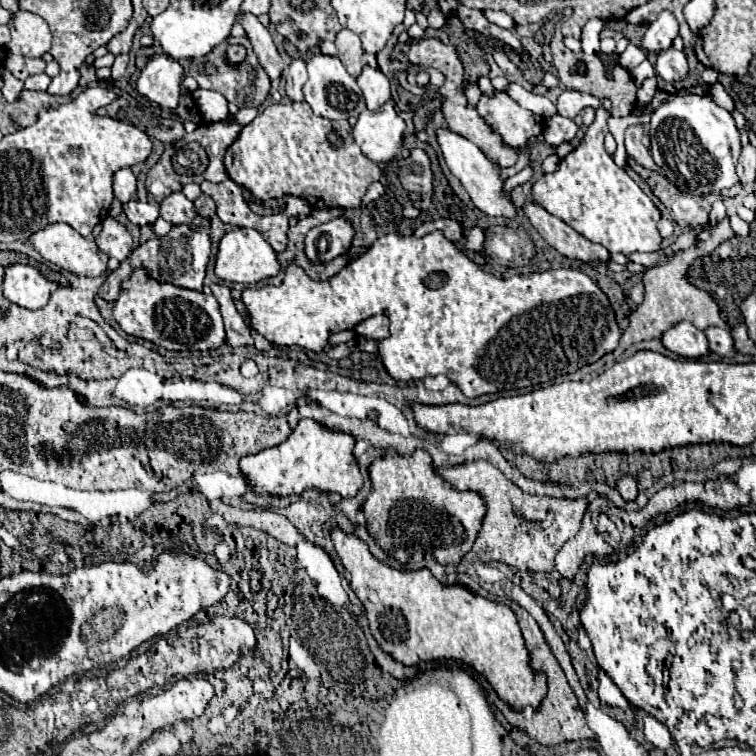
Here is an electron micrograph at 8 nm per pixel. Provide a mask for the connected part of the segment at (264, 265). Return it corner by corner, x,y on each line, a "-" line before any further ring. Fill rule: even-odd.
232,228
222,236
218,258
216,258
218,278
228,282
240,282
240,284
256,284
264,278
276,276
278,270
280,270
280,264
276,260
276,252
254,228

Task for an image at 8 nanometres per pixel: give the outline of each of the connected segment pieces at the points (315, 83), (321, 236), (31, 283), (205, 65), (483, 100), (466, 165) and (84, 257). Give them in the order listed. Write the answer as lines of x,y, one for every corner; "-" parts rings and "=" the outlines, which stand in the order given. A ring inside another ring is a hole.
314,54
308,60
308,82
304,84
304,98
312,106
314,114
330,120
342,120
342,118
356,118
364,108
364,96
360,86
356,84
356,78
346,72
338,56
328,54
=
346,216
314,226
306,234
306,256
310,262
328,262
350,250
354,238
352,220
=
12,264
4,274
4,298
28,308
38,310
48,304
50,298
50,280
42,276
42,272
28,264
=
230,36
228,40
224,40
220,46
216,46
210,54
206,54
206,56
202,56
202,58
190,60
190,70
188,70
188,74
198,80
198,86
200,86
200,88
220,92
220,94
226,96
228,102
232,102
232,104
236,104
236,106
254,106
254,108
258,108
258,106
266,100
268,90
270,90
270,78
268,78
266,70
260,66
260,62
258,62
258,58
256,58
250,40
248,40
246,36
240,38
-
233,44
239,44
248,48
248,58
246,58
246,62
242,62
240,66
228,66
228,64
224,62
224,50
226,50
226,46
=
494,92
492,96
482,94
476,108
482,114
482,118
486,118
486,124
494,126
494,130
498,130
502,134
502,140
514,148
524,148
530,138
536,138
544,130
544,118
532,114
530,110
520,108
518,102
512,100
506,92
=
438,128
436,140
442,148
442,154
444,154
444,160
450,168
450,172
464,184
466,192
470,194
470,198
478,210
486,212
488,216
514,216
516,214
512,202
502,192
502,180
500,180
498,168
484,156
484,152
474,142
466,140
464,136
460,136
448,128
=
54,222
54,224
46,224
42,230
34,232
30,238
28,238
28,244
32,248
36,248
44,260
60,266
62,270
70,270
78,276
98,276
102,274
106,268
108,268
108,256
96,246
94,240
90,238
84,238
80,236
72,226
68,224
60,224
60,222

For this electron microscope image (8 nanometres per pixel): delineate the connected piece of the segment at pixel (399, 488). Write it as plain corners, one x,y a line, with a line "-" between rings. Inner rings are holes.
414,450
410,456
382,456
368,468
372,492
364,502
366,524
370,536
382,550
398,558
402,564
414,554
432,554
440,564
458,564
478,538
486,504
478,492
456,490
438,476
434,462
426,450

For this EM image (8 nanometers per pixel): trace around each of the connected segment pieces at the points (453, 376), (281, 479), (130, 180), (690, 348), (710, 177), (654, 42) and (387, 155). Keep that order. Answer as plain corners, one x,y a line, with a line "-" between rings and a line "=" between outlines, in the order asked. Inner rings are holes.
436,230
432,234
426,234
422,238
416,236
400,236
396,232
392,234
384,234
380,236
364,254
360,254
356,260
348,262
338,274
326,278
326,280
312,280
304,268
300,268
296,262
290,262
284,270
284,280
280,286
260,286
260,288
246,288
242,292
242,302
248,308
250,314
250,326
260,332
268,342
272,344
280,344
280,346
300,346
304,350
312,350
312,352
322,352
322,348
326,346
326,340
330,338
330,334
342,332
342,330
352,330
356,324
360,324
362,320
374,316
374,314
386,314
390,320
390,336
386,340
380,342
380,356
382,362
388,370
388,374
394,380
404,380
408,382
412,380
422,380
426,376
438,376
444,374
450,378
450,382
458,384
458,388
468,396
468,398
478,398
484,394
496,394
496,392
508,392
508,390
518,390
518,388
534,388
534,386
542,386
562,374
570,374
576,372
578,368
582,368
584,364
592,364
596,360
600,360
604,354
614,352
616,344
616,318
614,318
614,310
610,308
610,302
606,298
606,294
580,270
572,270
572,268
560,268
560,270
548,270
548,272
534,272
528,276
512,276
512,278
496,278
488,272
484,272
476,262
472,262
452,240
448,240
444,236
444,232
-
430,274
446,274
446,282
440,288
428,288
424,284
424,280
=
308,418
300,420
288,440
282,444
266,448
258,454
244,456
240,460
240,472
258,494
264,494
266,490
274,496
290,496
314,488
320,492
340,494
342,498
352,498
364,484
360,464
354,456
354,444
356,440
352,434
330,430
320,422
=
122,168
114,174
114,196
120,202
132,200
136,194
136,178
130,168
=
678,322
670,330
662,334
662,344
684,358
700,358
708,354
708,342
702,330
692,326
690,322
=
674,96
650,118
650,154
662,174
680,192
708,196
738,184
736,164
740,156
740,132
732,114
706,96
=
662,10
658,14
658,18
648,26
648,30
642,38
642,46
652,52
666,50
672,46
672,40
676,36
678,36
678,20
674,18
674,14
670,10
=
392,100
386,102
386,106
380,106
378,110
364,110
358,116
358,122
354,126
354,138
360,146
362,154
370,158
372,162
390,162
400,144
404,134
404,120
396,114

